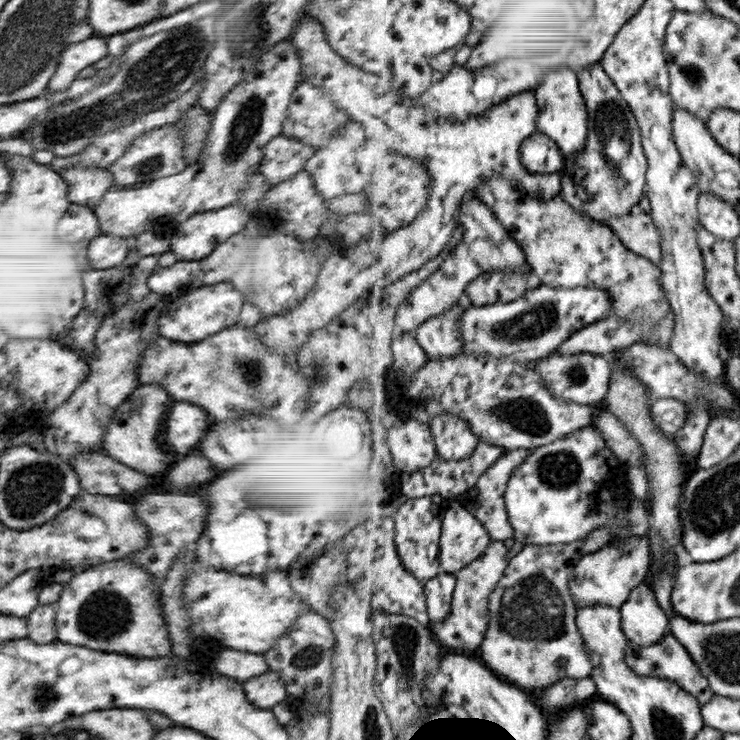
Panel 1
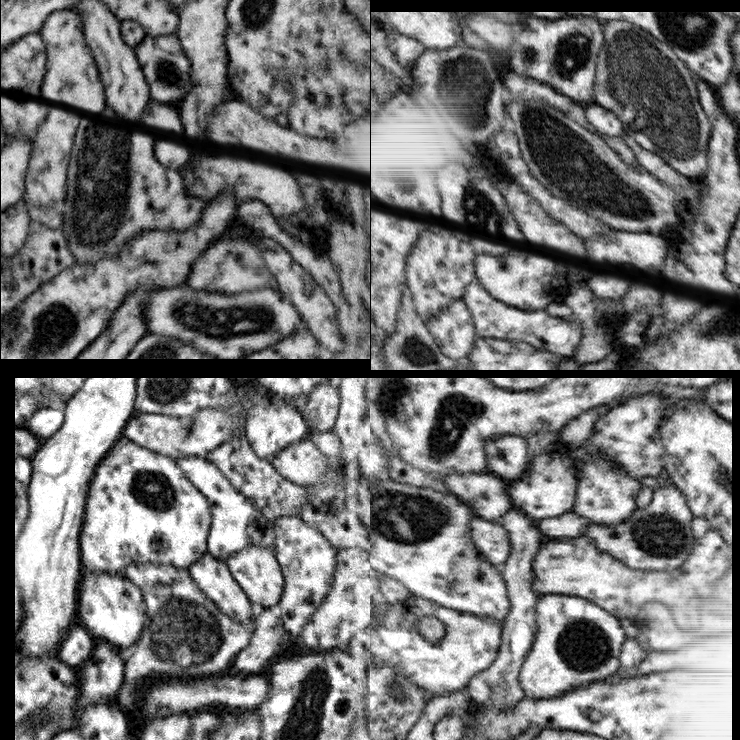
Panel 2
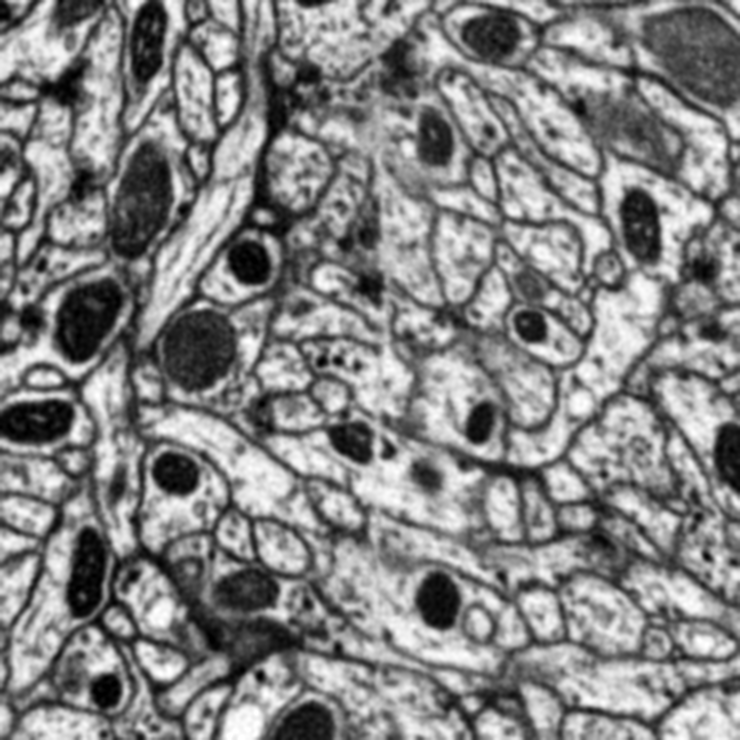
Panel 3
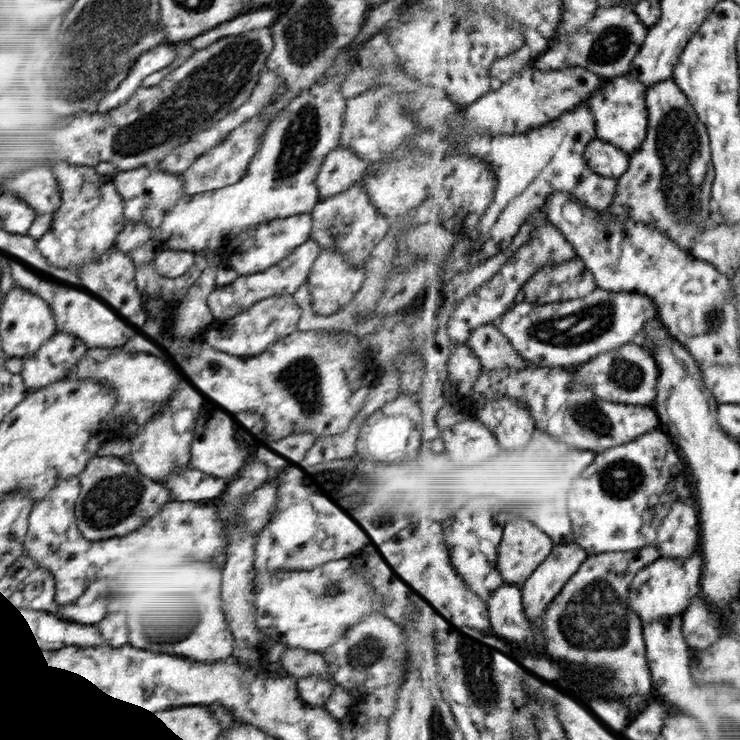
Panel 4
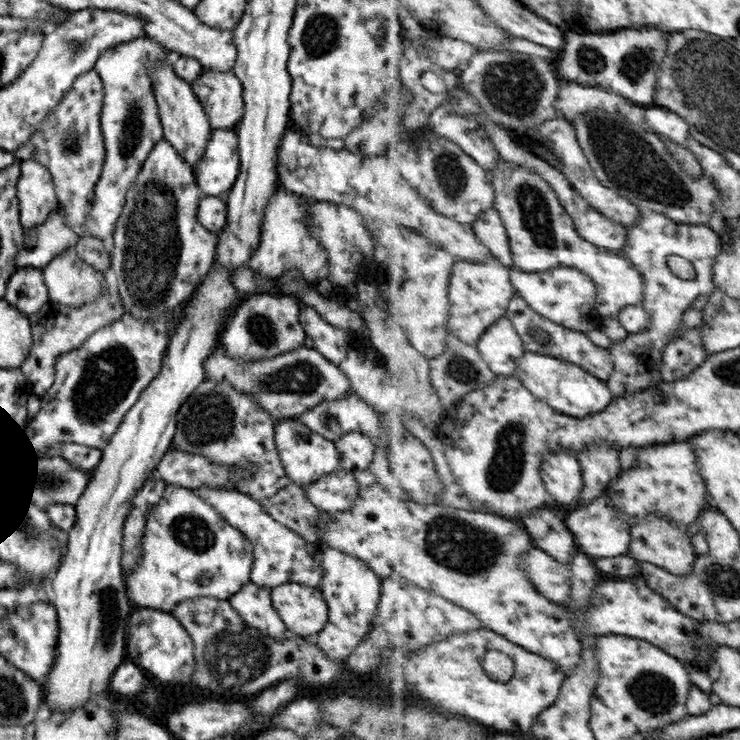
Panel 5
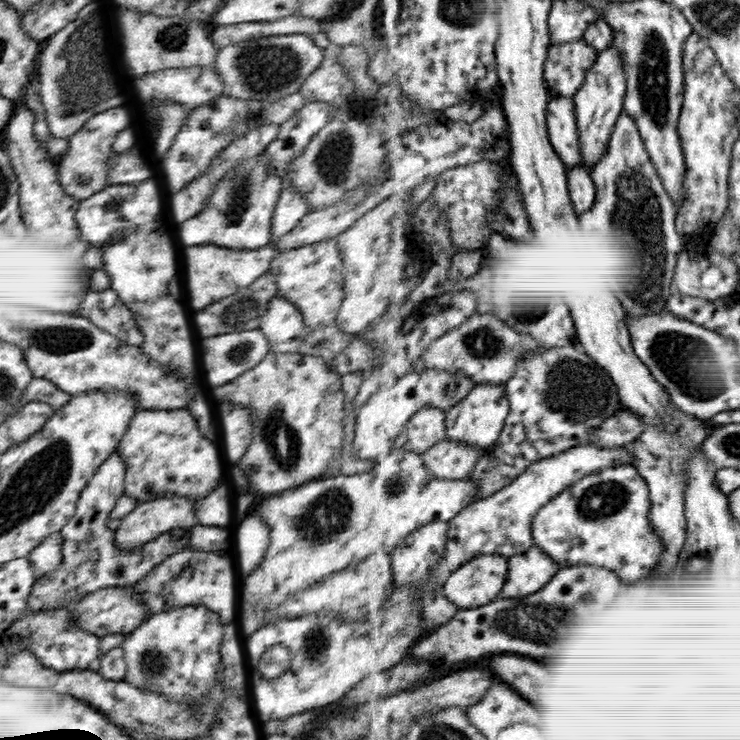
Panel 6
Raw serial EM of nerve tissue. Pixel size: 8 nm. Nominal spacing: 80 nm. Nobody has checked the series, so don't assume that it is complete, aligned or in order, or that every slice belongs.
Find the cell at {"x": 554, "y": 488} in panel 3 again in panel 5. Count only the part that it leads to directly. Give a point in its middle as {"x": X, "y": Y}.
{"x": 599, "y": 531}

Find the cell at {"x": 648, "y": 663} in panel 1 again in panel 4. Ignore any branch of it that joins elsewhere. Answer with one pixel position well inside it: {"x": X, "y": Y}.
{"x": 729, "y": 662}

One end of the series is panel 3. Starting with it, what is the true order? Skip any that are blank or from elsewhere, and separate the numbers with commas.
3, 6, 5, 2, 4, 1

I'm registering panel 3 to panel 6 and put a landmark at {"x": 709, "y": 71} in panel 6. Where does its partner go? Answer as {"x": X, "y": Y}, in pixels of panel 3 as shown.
{"x": 95, "y": 46}

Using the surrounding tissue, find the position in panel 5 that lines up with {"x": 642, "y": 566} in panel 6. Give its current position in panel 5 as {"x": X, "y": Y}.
{"x": 159, "y": 601}

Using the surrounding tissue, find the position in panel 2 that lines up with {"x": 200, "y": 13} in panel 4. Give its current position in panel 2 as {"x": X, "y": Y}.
{"x": 568, "y": 71}

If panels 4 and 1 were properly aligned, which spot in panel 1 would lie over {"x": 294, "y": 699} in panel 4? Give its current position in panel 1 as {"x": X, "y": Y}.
{"x": 241, "y": 705}

